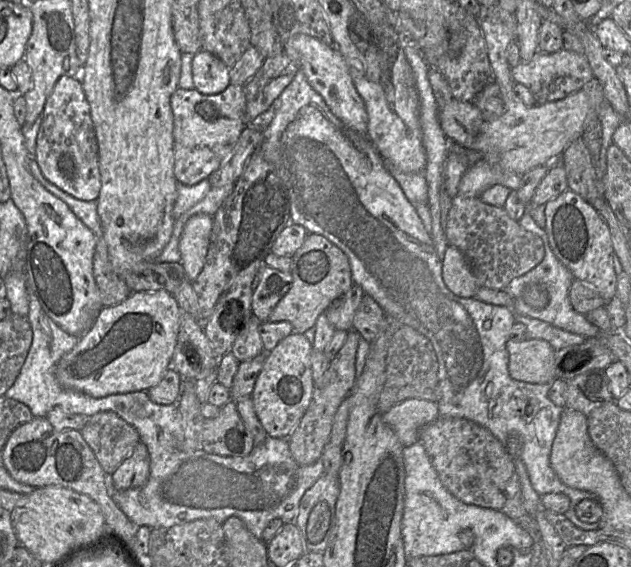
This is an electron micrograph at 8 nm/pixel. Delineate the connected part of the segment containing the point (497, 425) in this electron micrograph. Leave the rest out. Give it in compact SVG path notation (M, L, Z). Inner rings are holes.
M302 71L282 91L273 107L274 118L264 131L257 150L275 167L289 189L291 222L305 227L308 233L323 235L339 247L349 259L353 283L359 285L364 294L371 296L387 317L400 325L414 328L430 340L439 366L439 417L473 421L488 429L505 447L508 439L519 440L520 455L513 462L520 481L524 508L530 515L535 516L543 509L540 497L550 493L568 496L569 507L576 507L583 499L599 502L596 494L567 486L554 472L550 464L550 453L562 408L549 399L550 384L533 384L511 378L506 349L508 335L515 322L526 326L527 339L545 340L555 351L582 344L587 338L542 320L515 314L508 307L475 298L462 298L451 292L444 283L443 259L437 254L431 234L399 183L388 171L379 152L367 136L351 129L331 112Z

